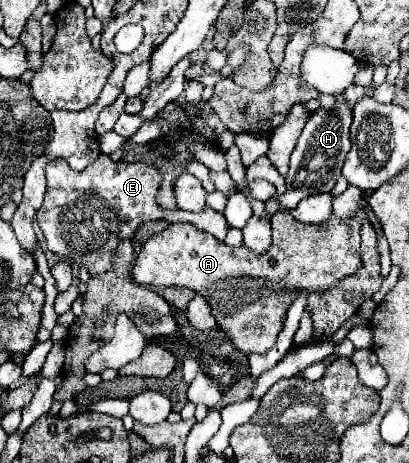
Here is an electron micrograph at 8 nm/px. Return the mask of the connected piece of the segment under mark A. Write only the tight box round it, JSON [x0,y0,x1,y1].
[132,210,368,352]

